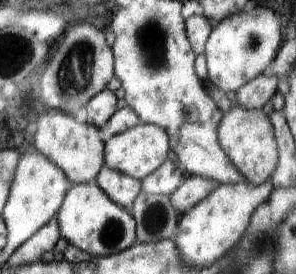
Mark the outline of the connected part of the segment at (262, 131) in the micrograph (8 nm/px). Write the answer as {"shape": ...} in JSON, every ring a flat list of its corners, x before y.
{"shape":[[238,105,224,114,219,128,219,141,222,148,240,170,245,179,254,186,264,184,271,178,279,165,279,149,275,133,272,133,271,121,261,110,247,110]]}

